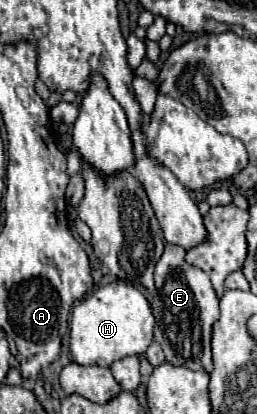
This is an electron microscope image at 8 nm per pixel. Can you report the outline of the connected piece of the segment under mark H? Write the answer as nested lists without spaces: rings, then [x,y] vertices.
[[[111,282],[89,292],[73,308],[71,316],[71,360],[83,366],[111,366],[115,360],[133,354],[145,354],[153,340],[155,316],[151,304],[135,286]]]

